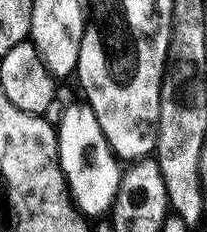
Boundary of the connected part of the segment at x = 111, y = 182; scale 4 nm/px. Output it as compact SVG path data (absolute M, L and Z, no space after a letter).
M82 100L72 104L70 102L65 107L62 118L56 123L56 133L58 136L58 162L62 165L74 205L86 216L91 216L90 214L105 215L114 205L114 197L122 179L123 167L114 151L110 149L108 140L100 128L92 108Z

